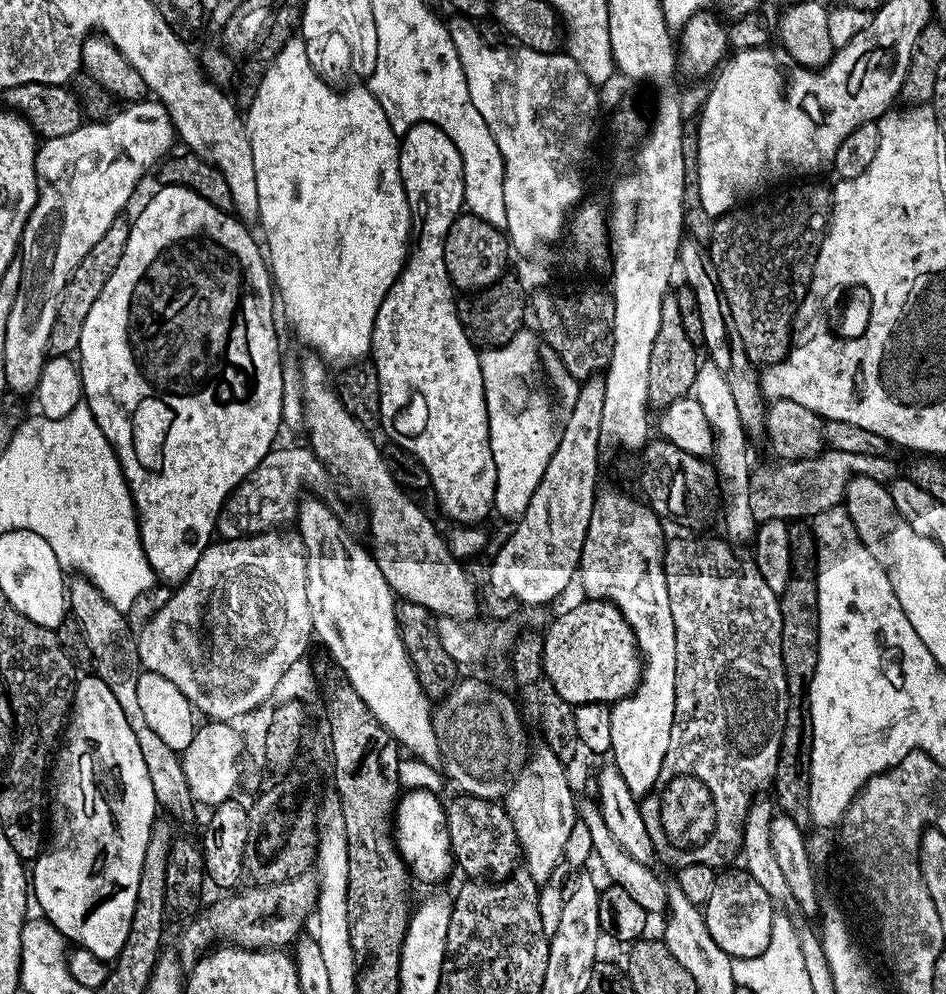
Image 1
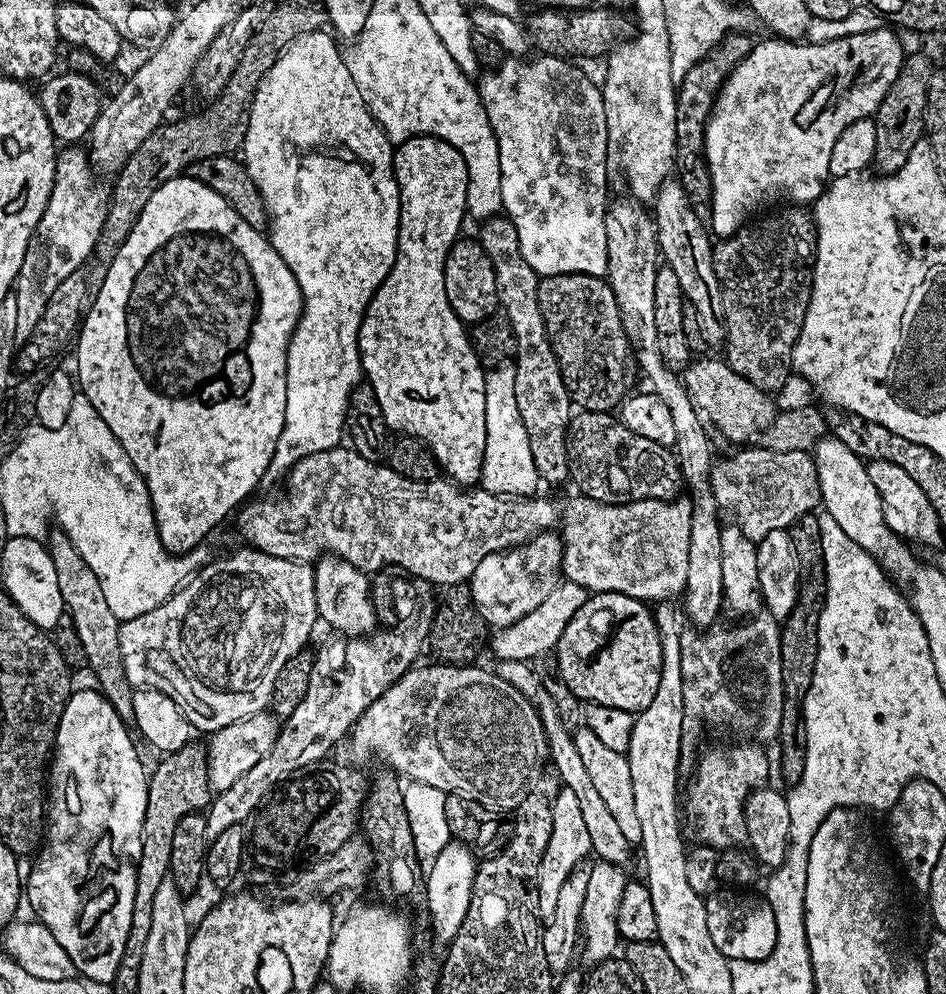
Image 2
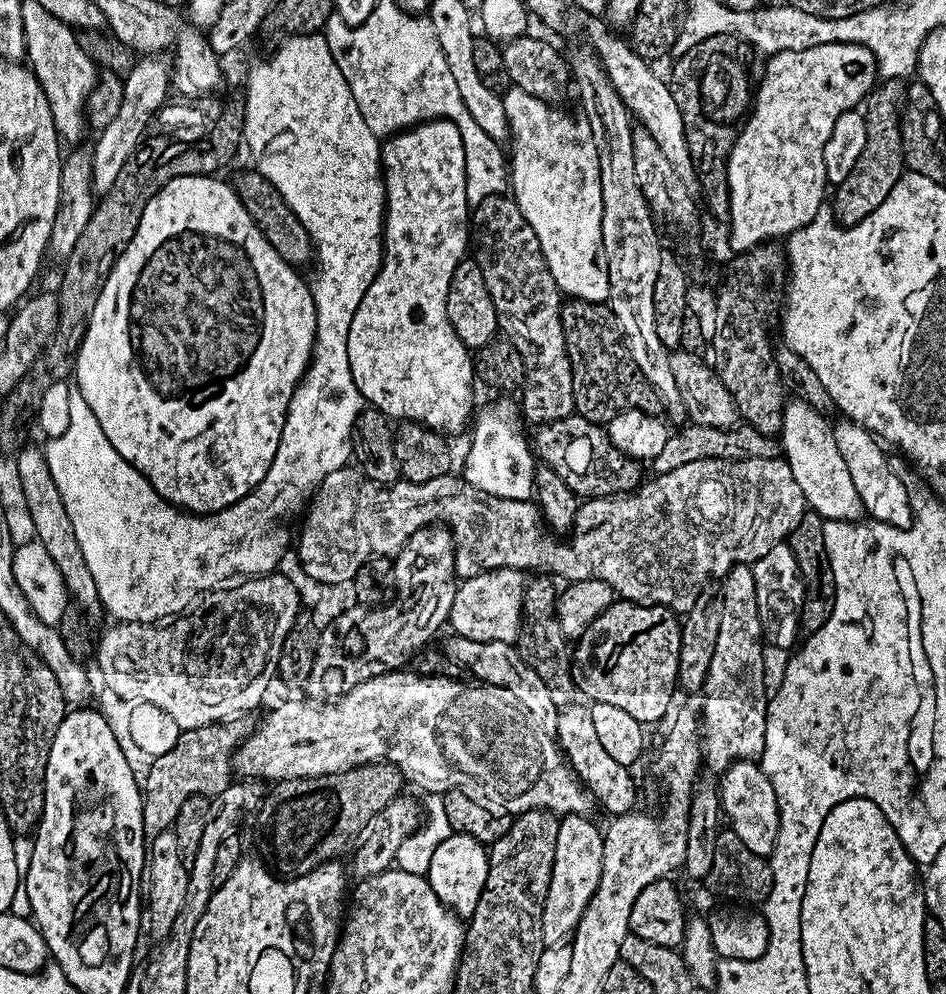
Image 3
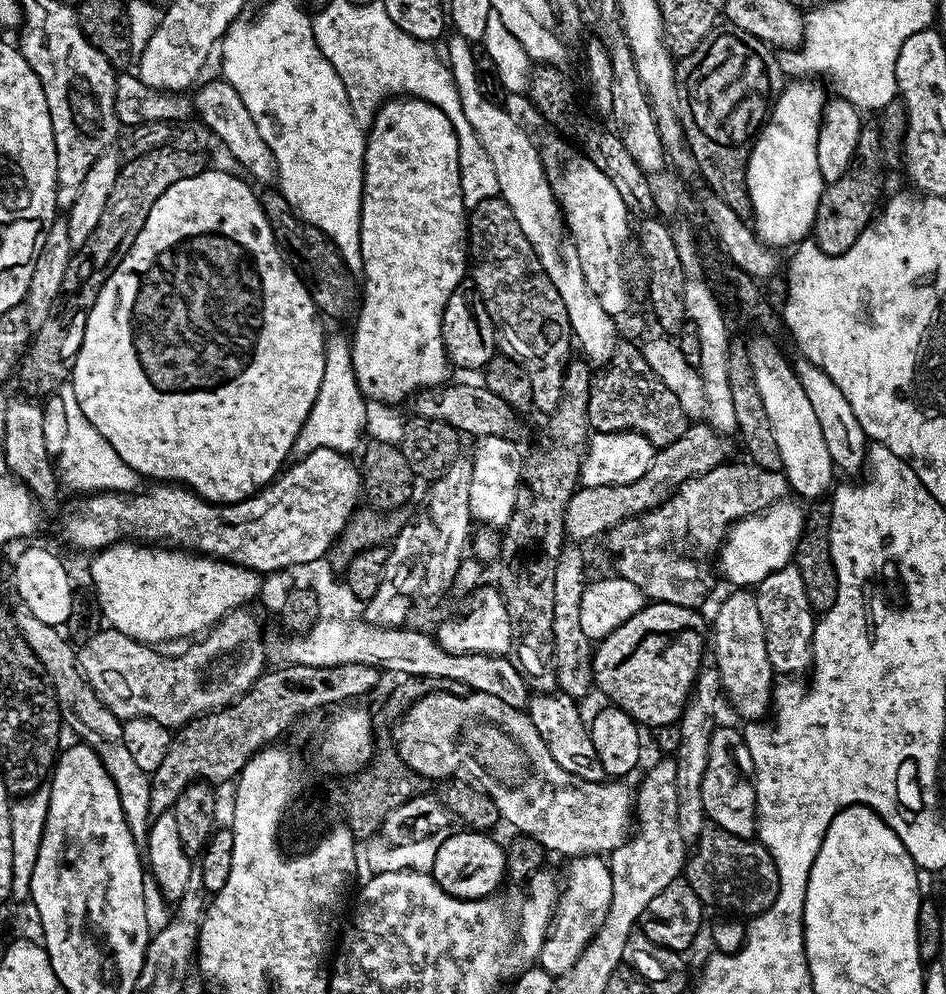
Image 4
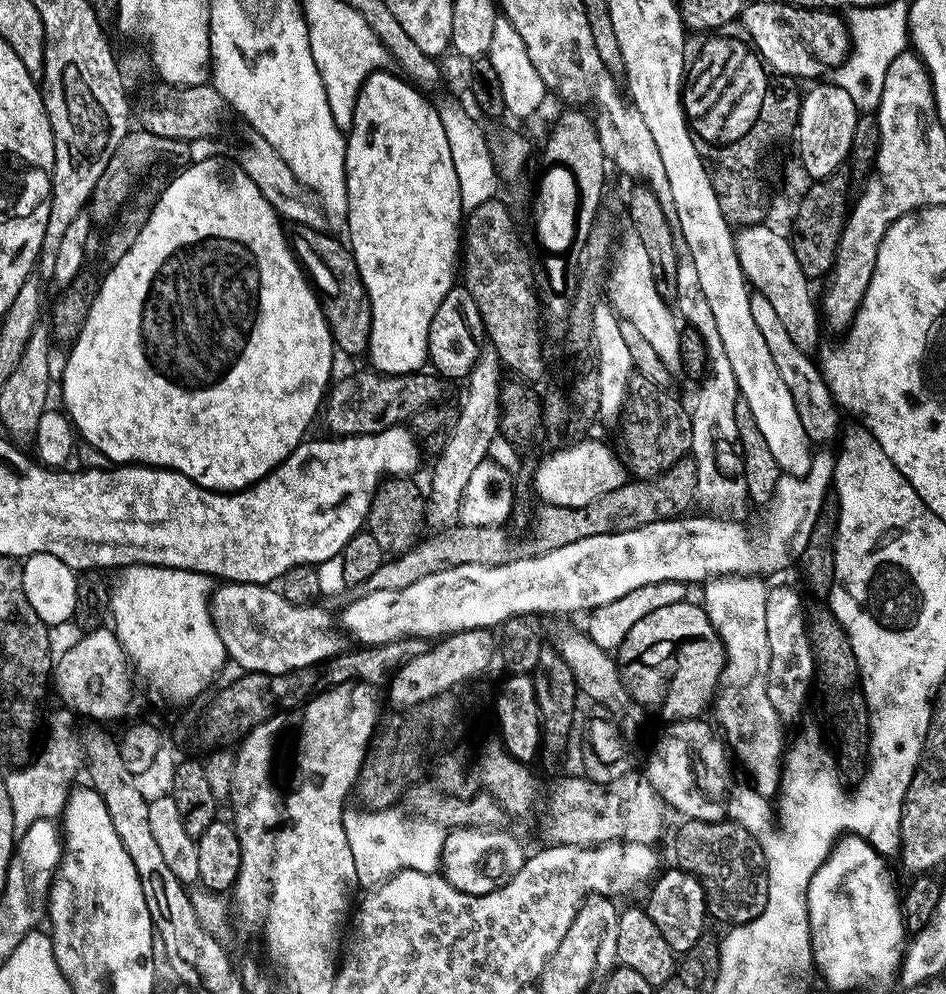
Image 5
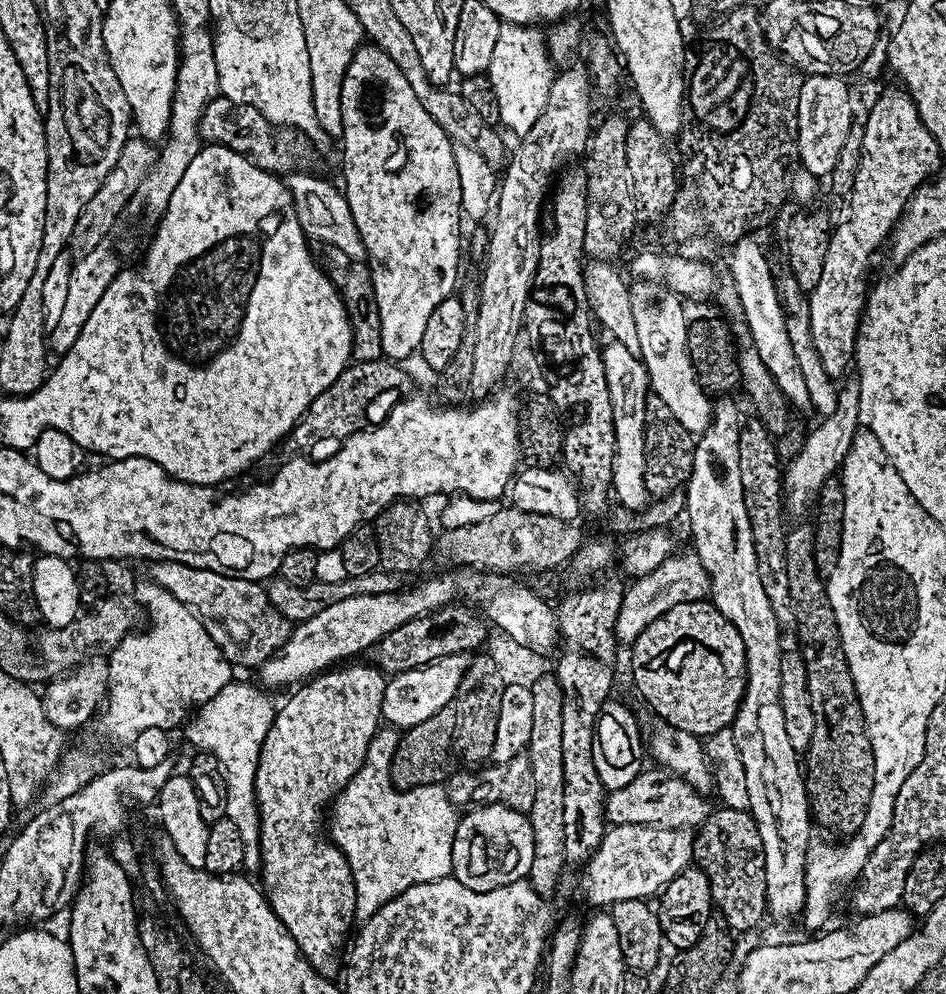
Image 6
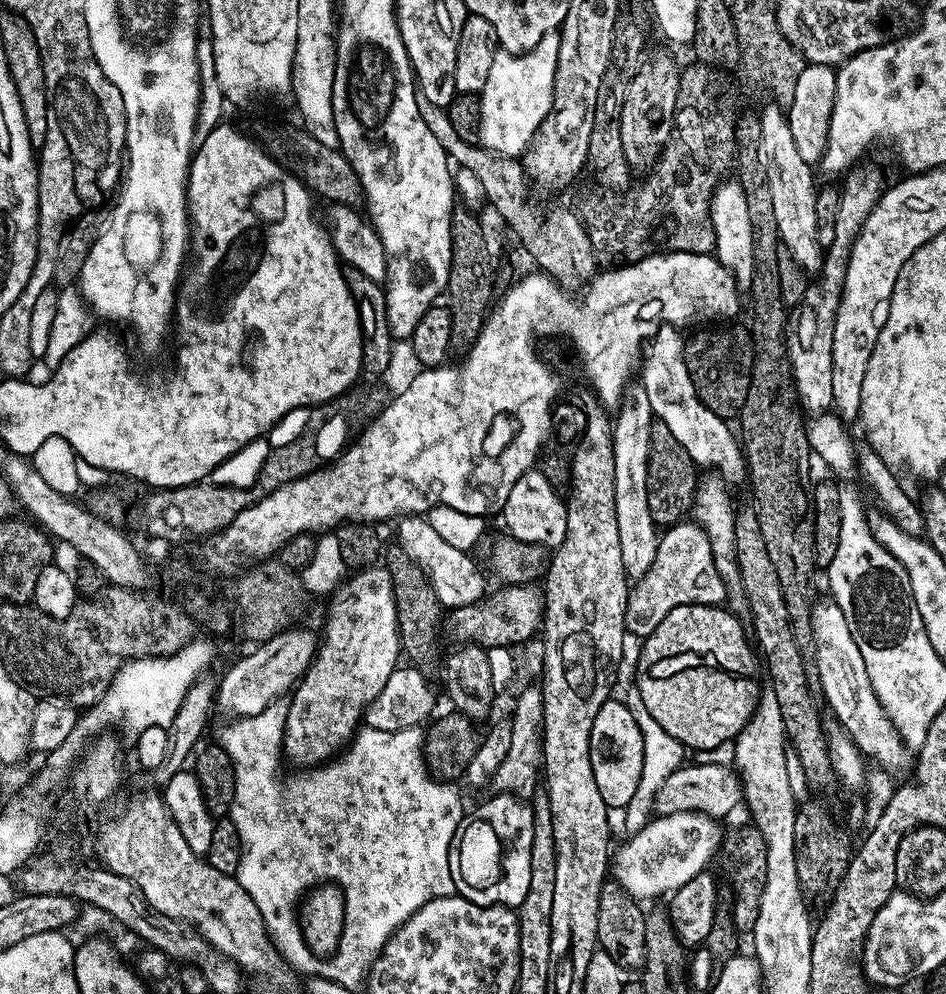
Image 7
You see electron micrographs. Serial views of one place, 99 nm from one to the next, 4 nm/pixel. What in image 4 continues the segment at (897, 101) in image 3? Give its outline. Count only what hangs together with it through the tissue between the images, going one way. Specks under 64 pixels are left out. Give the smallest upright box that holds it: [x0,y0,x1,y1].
[811,123,884,256]

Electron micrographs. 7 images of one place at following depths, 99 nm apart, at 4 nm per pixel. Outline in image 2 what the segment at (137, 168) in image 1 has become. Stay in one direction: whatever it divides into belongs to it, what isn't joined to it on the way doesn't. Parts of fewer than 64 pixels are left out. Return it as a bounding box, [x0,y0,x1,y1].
[14,146,109,342]

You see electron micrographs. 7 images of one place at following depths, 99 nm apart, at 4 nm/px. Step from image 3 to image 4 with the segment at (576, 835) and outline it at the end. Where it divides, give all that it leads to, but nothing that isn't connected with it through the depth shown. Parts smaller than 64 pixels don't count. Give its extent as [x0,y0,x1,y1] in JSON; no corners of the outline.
[538,854,613,978]

